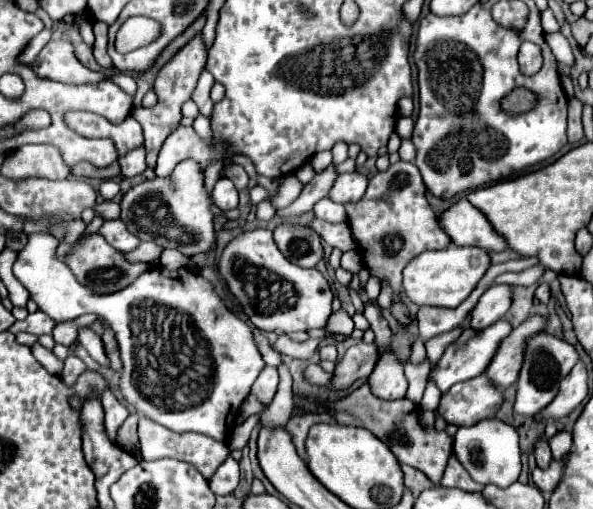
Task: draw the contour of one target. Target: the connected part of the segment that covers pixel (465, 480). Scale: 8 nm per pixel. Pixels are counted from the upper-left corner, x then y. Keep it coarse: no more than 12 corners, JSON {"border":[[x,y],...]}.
{"border":[[453,455],[439,487],[481,491]]}

